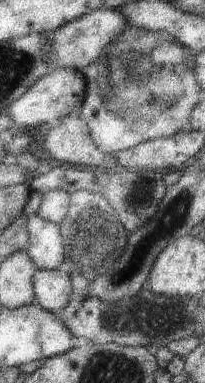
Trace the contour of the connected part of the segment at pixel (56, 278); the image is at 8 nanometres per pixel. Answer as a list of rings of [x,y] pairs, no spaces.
[[[64,269],[36,270],[33,275],[35,302],[46,311],[58,315],[69,303],[72,280]]]

